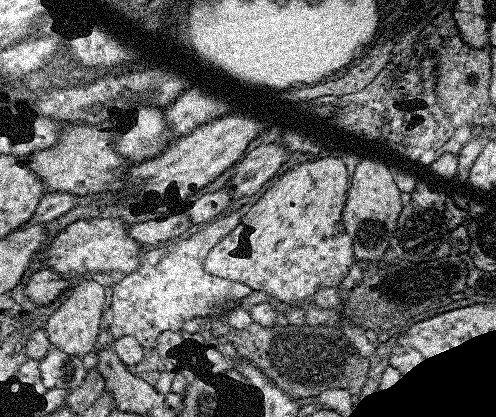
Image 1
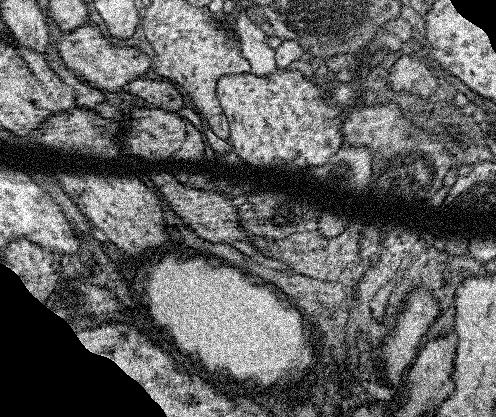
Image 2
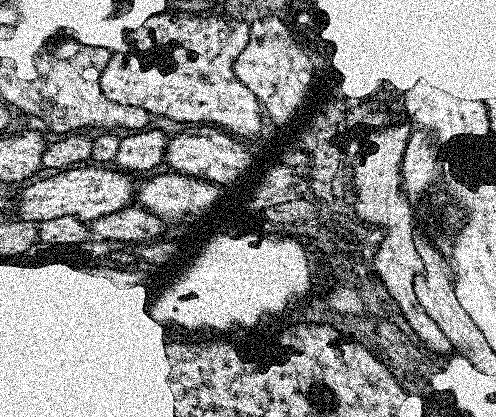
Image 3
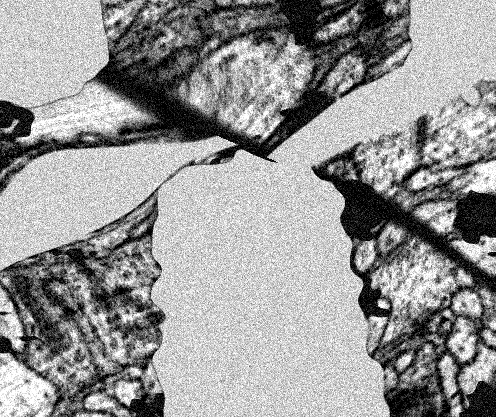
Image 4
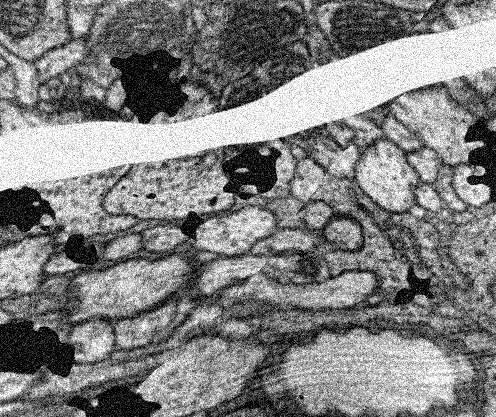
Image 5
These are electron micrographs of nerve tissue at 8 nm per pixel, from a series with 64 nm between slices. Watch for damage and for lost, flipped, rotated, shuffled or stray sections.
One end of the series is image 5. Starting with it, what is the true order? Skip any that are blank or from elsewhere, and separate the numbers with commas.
5, 1, 4, 2, 3

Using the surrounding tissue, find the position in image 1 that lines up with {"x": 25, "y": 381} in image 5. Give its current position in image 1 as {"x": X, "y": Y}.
{"x": 67, "y": 123}

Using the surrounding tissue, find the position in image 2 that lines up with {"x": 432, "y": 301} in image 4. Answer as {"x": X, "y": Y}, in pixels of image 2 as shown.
{"x": 209, "y": 25}

